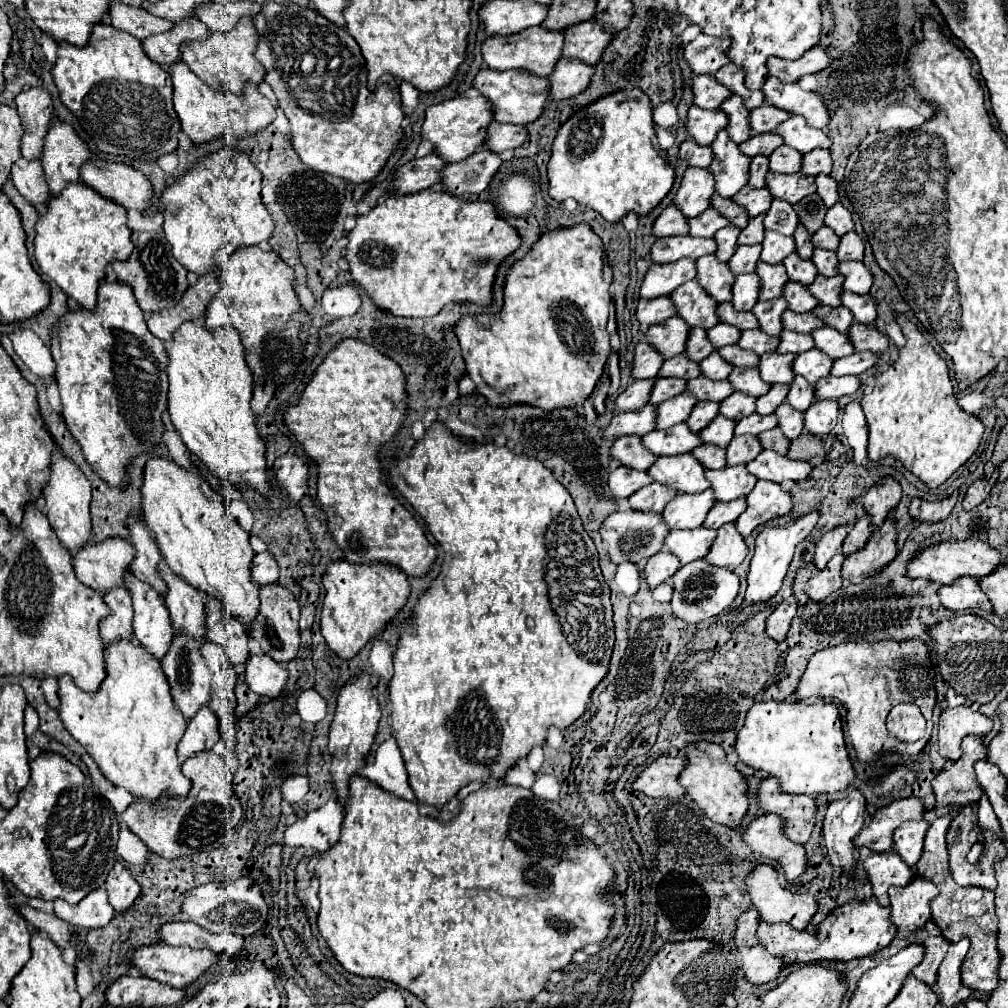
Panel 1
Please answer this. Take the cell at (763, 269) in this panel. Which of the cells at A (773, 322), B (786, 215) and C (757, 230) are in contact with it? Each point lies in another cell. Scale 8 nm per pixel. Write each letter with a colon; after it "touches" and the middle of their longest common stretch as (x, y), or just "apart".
A: touches (769, 299)
B: apart
C: apart

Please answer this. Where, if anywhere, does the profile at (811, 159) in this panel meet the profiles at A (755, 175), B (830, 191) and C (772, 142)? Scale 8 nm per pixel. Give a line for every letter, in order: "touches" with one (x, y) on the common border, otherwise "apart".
A: apart
B: touches (822, 173)
C: apart

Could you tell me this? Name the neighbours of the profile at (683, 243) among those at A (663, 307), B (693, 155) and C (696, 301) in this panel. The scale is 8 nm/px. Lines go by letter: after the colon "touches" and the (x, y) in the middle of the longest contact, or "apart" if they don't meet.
A: apart
B: apart
C: apart

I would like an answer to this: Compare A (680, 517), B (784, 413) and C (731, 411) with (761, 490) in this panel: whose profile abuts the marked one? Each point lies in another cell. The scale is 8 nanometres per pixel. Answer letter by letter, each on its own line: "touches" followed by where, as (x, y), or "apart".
A: apart
B: apart
C: apart

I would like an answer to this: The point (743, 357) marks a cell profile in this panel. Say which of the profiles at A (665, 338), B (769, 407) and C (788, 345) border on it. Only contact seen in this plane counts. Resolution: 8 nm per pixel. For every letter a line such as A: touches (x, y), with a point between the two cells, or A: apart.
A: apart
B: apart
C: apart

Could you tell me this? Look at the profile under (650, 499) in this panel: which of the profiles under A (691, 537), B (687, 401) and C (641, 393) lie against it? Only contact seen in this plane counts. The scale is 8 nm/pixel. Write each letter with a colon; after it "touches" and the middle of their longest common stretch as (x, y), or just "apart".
A: apart
B: apart
C: apart

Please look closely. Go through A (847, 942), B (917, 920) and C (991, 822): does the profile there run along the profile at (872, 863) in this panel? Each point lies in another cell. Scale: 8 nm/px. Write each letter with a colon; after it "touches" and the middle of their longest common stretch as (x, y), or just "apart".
A: touches (879, 903)
B: touches (897, 886)
C: apart

